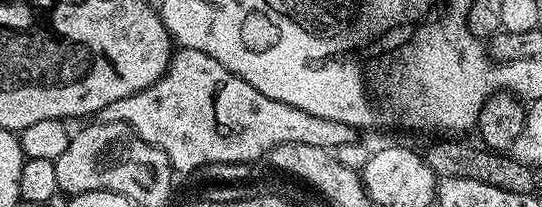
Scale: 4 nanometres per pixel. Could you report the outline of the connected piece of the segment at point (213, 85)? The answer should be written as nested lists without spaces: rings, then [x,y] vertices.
[[[182,47],[174,50],[169,56],[169,67],[163,72],[159,78],[152,83],[147,89],[143,89],[139,93],[135,93],[131,97],[123,97],[119,101],[115,101],[111,105],[107,105],[103,112],[104,118],[111,123],[125,123],[132,129],[143,141],[147,141],[151,145],[155,145],[161,152],[169,158],[169,163],[173,167],[174,172],[192,173],[198,168],[205,166],[207,163],[236,163],[238,165],[253,165],[256,159],[264,160],[271,149],[275,149],[279,145],[315,145],[319,149],[327,149],[332,152],[334,149],[356,144],[359,139],[359,132],[356,127],[351,125],[343,125],[339,121],[327,121],[325,117],[311,117],[309,113],[303,113],[302,110],[295,109],[283,102],[277,102],[274,99],[263,97],[263,93],[259,93],[259,89],[255,89],[251,85],[247,85],[247,81],[243,81],[235,73],[231,73],[223,65],[219,65],[219,61],[215,61],[215,57],[207,57],[207,53],[199,53],[199,49],[187,49]]]

